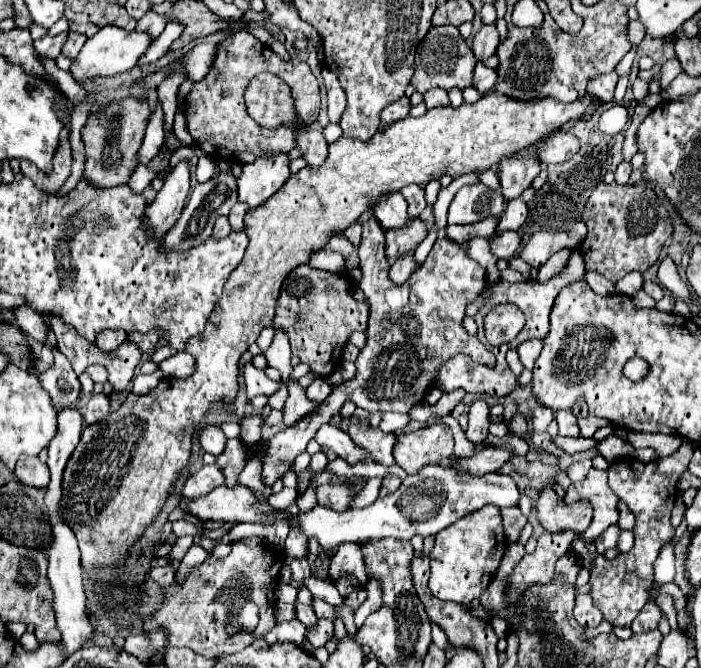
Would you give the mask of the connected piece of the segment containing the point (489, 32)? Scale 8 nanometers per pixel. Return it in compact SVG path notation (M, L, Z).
M494 24L490 26L482 26L480 32L474 36L472 40L472 52L478 60L486 60L492 54L496 54L496 48L500 44L500 34L496 30Z

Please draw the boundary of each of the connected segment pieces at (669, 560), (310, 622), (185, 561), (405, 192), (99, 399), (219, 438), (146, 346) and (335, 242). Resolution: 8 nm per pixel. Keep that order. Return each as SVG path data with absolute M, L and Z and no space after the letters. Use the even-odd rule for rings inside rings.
M670 540L668 544L664 544L658 560L656 560L656 574L654 574L654 582L656 584L664 584L664 582L674 582L674 542Z
M296 602L296 612L298 612L298 620L300 620L304 626L314 628L314 626L318 624L318 618L316 618L312 606L304 606L304 604Z
M193 544L186 552L181 561L180 567L176 571L176 579L182 583L185 577L191 572L194 567L198 567L210 554L205 551L200 545Z
M410 184L410 186L404 186L400 192L408 200L412 216L418 216L426 208L426 190L422 186L418 188L418 184Z
M94 394L90 400L88 400L88 406L86 406L86 412L84 412L84 420L86 424L94 424L98 420L102 420L104 416L110 414L110 396L108 394Z
M206 426L200 432L200 444L202 444L204 452L214 454L214 456L220 456L224 452L224 446L226 446L226 436L224 436L224 432L220 428Z
M134 332L134 334L128 336L128 340L132 340L134 344L138 344L142 352L152 352L154 346L156 346L156 342L158 342L158 338L160 338L158 332L146 332L146 334Z
M334 234L334 236L330 238L328 248L330 248L330 250L338 250L346 260L348 260L348 258L352 256L352 252L354 252L354 246L352 246L342 234Z

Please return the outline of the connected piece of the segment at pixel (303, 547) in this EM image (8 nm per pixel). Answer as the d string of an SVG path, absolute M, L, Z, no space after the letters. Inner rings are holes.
M290 532L286 542L284 542L284 550L290 558L306 558L308 556L308 540L302 536L302 532Z

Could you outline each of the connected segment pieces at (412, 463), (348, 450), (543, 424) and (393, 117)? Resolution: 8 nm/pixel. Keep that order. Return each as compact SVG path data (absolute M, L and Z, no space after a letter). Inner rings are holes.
M436 422L422 430L400 434L394 446L396 464L402 466L410 476L418 474L428 464L438 464L454 454L454 440L446 424Z
M322 424L316 432L316 442L324 444L326 448L330 448L332 452L336 452L340 458L344 458L348 464L356 464L362 458L362 452L358 450L358 446L350 440L350 436L346 432L342 432L340 428L332 426L332 424Z
M546 406L534 408L534 412L532 412L532 428L534 428L534 432L546 432L552 420L554 420L554 412L550 408L546 408Z
M402 96L402 100L390 104L384 112L382 112L382 124L390 124L390 122L396 122L396 120L402 120L410 114L410 98L408 96Z

